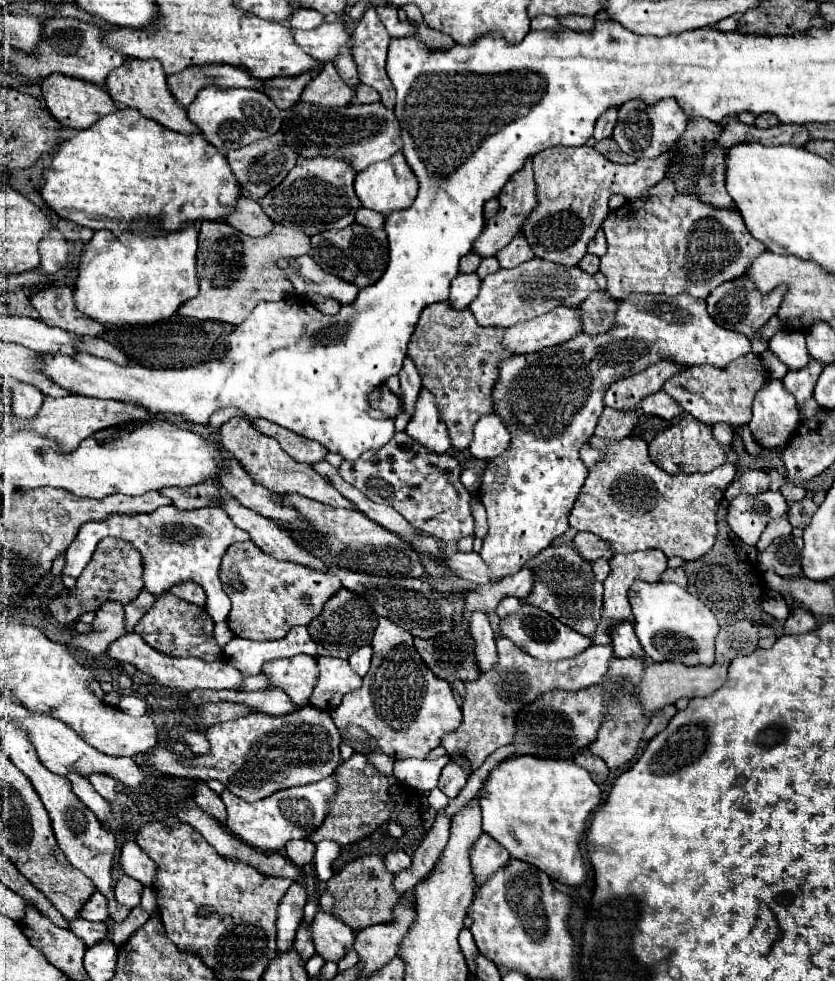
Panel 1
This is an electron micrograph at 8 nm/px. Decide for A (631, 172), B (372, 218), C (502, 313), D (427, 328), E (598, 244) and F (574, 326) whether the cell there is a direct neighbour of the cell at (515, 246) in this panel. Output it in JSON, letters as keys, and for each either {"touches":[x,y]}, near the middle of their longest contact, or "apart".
{"A":{"touches":[528,244]},"B":"apart","C":{"touches":[517,265]},"D":"apart","E":"apart","F":"apart"}

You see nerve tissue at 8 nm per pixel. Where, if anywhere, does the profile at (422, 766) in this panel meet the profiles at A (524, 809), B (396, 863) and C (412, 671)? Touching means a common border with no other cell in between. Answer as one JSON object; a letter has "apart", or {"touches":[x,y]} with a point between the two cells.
{"A":"apart","B":"apart","C":{"touches":[411,757]}}

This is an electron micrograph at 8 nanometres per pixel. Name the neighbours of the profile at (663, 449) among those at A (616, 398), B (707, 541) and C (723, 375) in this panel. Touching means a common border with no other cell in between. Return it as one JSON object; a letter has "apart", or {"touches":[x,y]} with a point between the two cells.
{"A":"apart","B":{"touches":[679,473]},"C":{"touches":[697,419]}}

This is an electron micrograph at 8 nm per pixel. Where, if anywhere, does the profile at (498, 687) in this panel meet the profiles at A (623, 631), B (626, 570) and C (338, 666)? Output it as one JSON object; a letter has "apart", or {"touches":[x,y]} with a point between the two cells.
{"A":{"touches":[612,649]},"B":{"touches":[601,644]},"C":"apart"}

